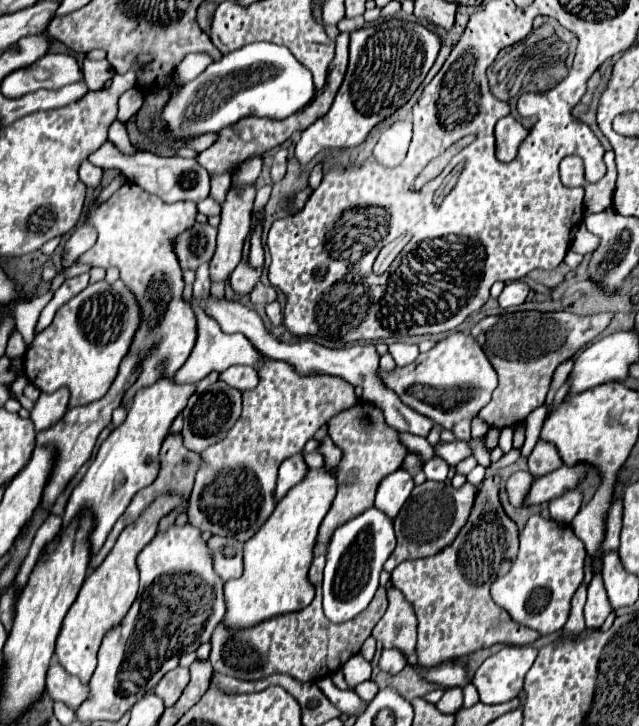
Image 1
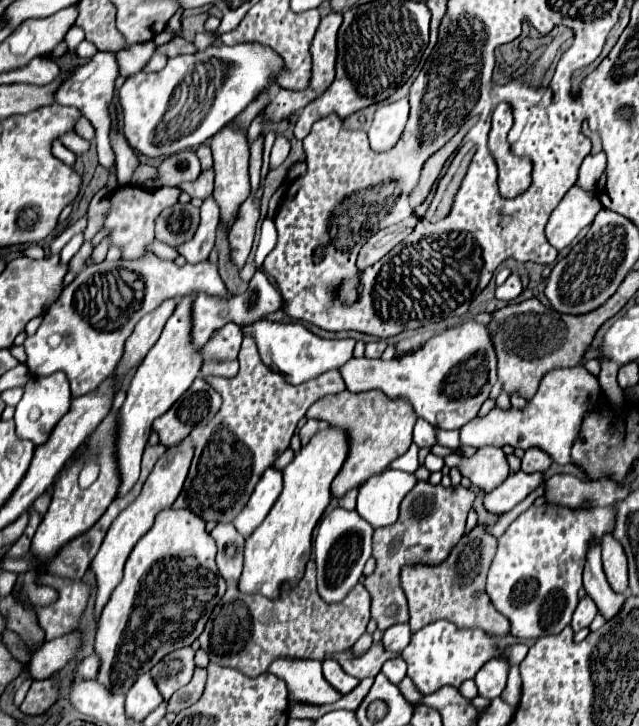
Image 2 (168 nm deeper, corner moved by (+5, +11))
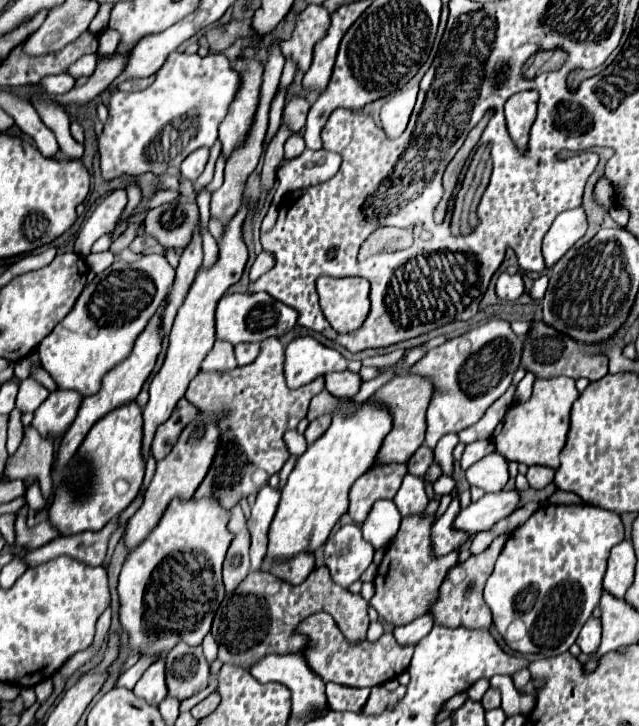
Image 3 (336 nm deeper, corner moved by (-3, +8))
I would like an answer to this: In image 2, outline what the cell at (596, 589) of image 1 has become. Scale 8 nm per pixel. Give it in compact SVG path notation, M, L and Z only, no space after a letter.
M583 597L583 599L579 601L575 613L573 613L573 621L571 621L573 631L577 633L577 631L581 631L583 627L589 627L591 621L595 619L595 615L597 615L597 607L593 605L593 601L589 601L589 597Z

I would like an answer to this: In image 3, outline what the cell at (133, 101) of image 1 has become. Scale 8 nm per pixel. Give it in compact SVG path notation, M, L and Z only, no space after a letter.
M103 4L103 6L99 8L95 20L89 24L89 32L97 32L97 34L99 34L101 30L107 28L107 24L109 24L109 10L111 10L109 4Z

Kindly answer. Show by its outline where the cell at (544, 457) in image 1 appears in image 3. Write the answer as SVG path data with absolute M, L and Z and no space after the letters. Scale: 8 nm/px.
M529 466L527 470L527 480L533 488L545 488L547 484L553 482L553 476L555 476L555 470L545 466Z

